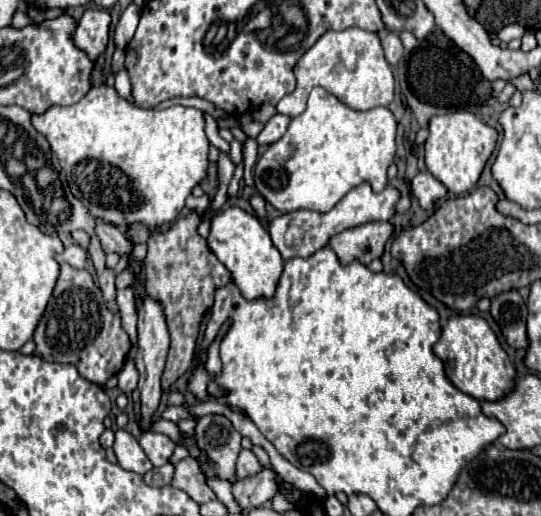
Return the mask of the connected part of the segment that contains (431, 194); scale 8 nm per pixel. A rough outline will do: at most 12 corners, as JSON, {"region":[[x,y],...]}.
{"region":[[430,171],[412,179],[422,209],[432,209],[448,191]]}

